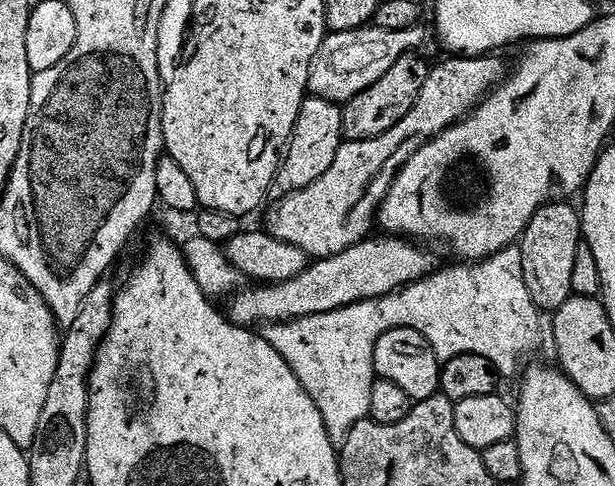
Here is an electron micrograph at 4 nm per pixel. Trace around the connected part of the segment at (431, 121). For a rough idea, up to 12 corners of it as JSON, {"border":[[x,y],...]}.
{"border":[[497,53],[445,57],[379,137],[272,204],[314,260],[370,238],[403,164],[505,82]]}

